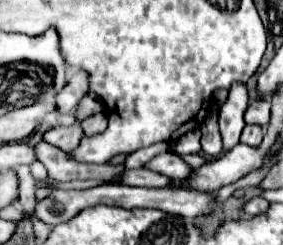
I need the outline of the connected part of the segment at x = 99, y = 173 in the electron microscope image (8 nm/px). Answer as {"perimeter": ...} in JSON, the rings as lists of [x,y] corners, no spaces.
{"perimeter":[[[41,141],[37,147],[37,159],[45,163],[49,171],[49,179],[53,181],[73,181],[73,179],[103,179],[111,181],[119,173],[123,173],[125,165],[113,165],[113,163],[81,163],[73,159],[63,149],[57,149],[55,145]]]}

